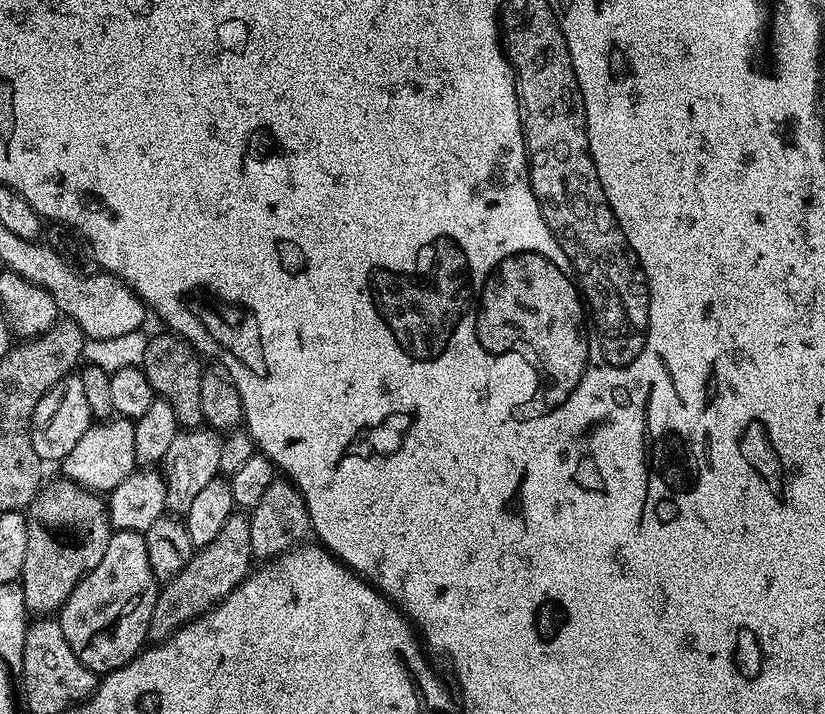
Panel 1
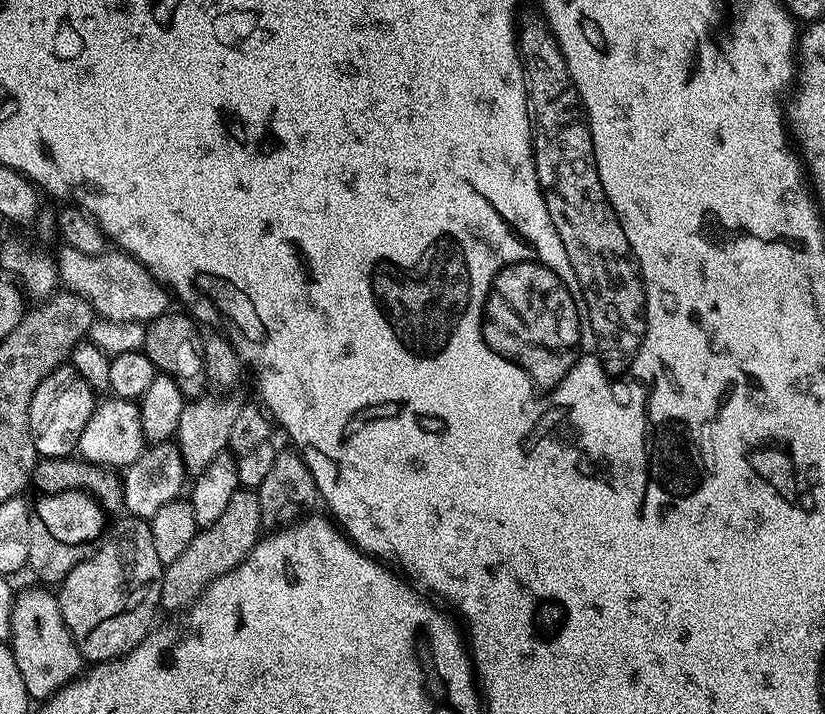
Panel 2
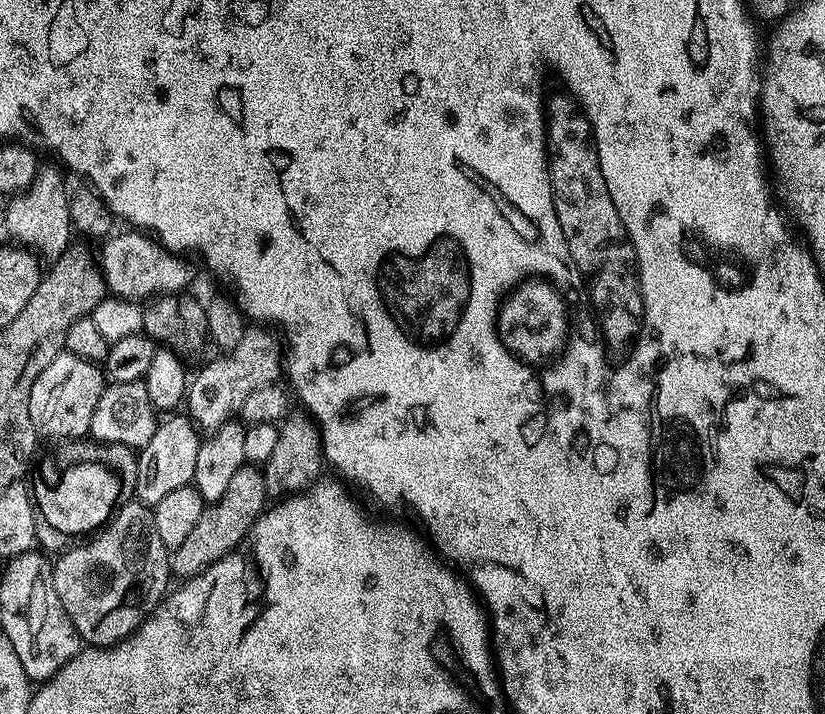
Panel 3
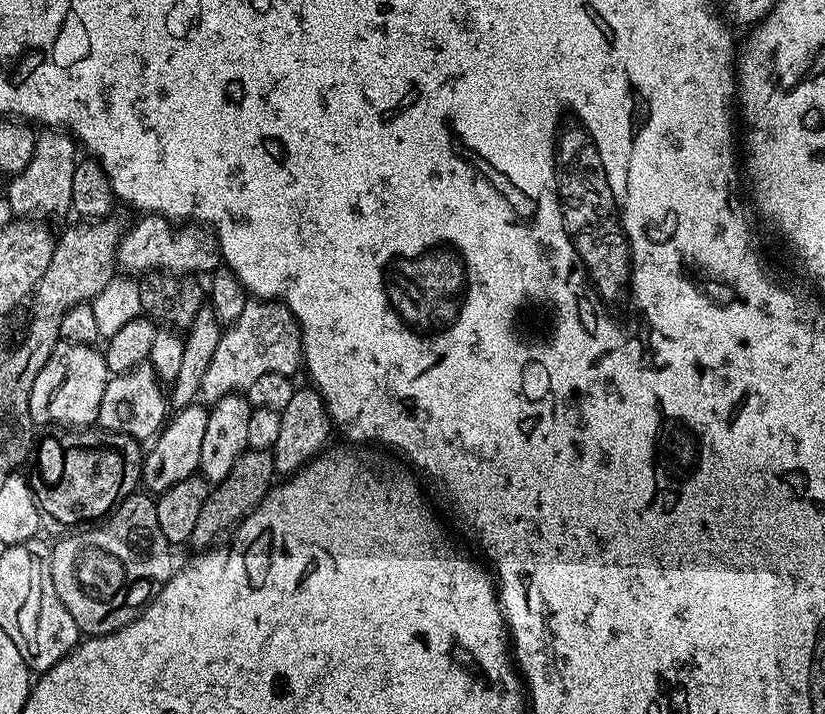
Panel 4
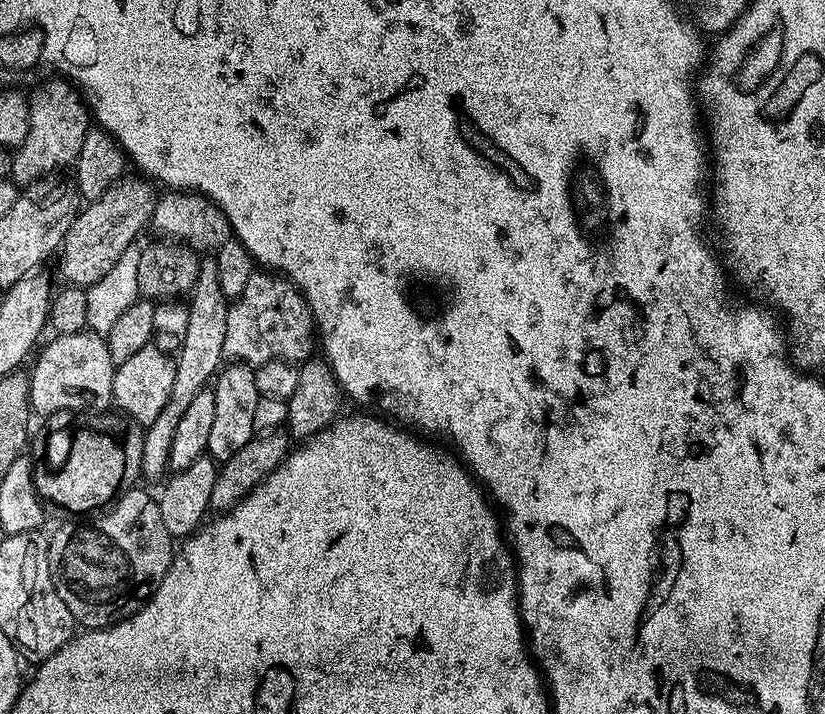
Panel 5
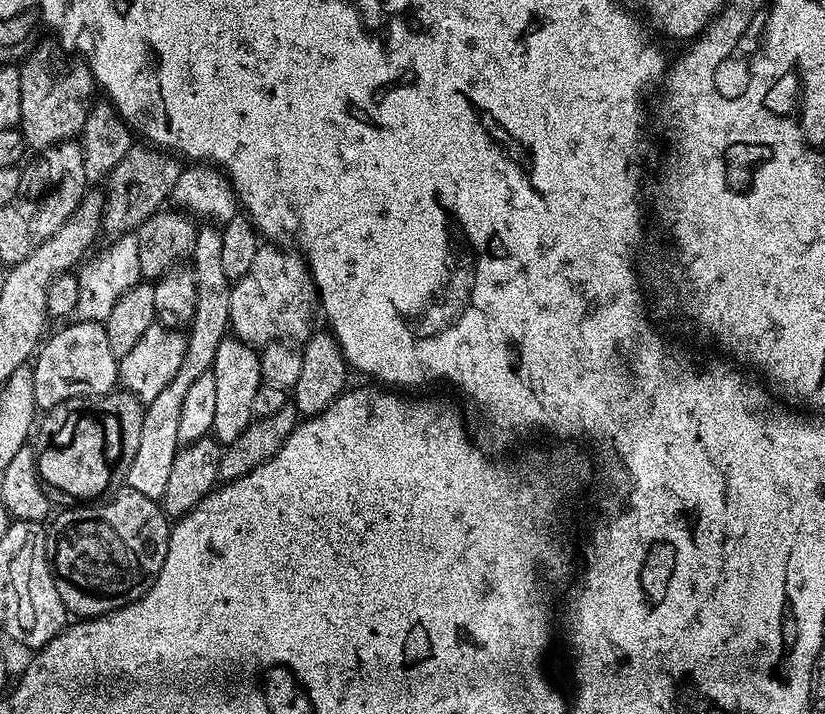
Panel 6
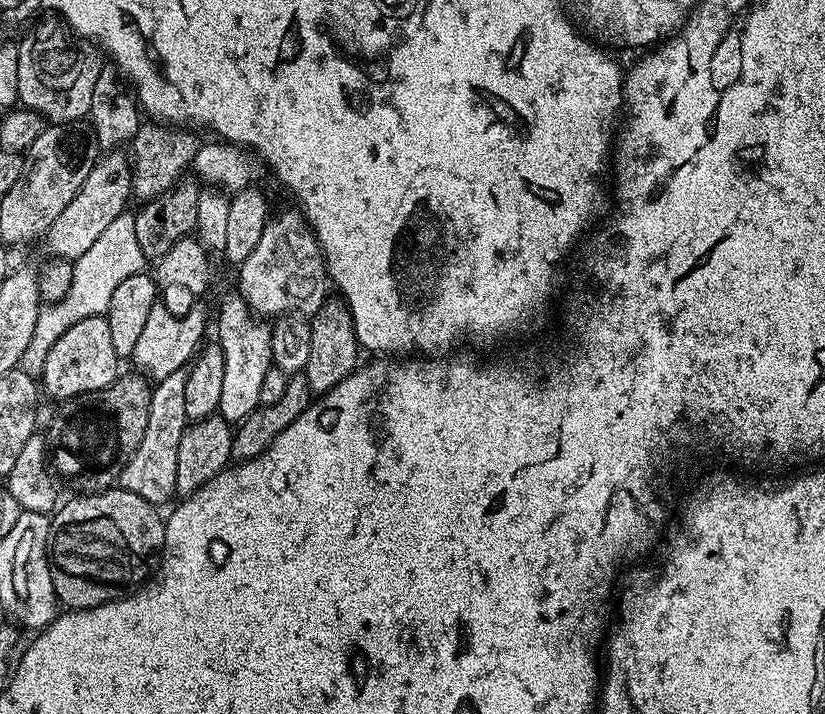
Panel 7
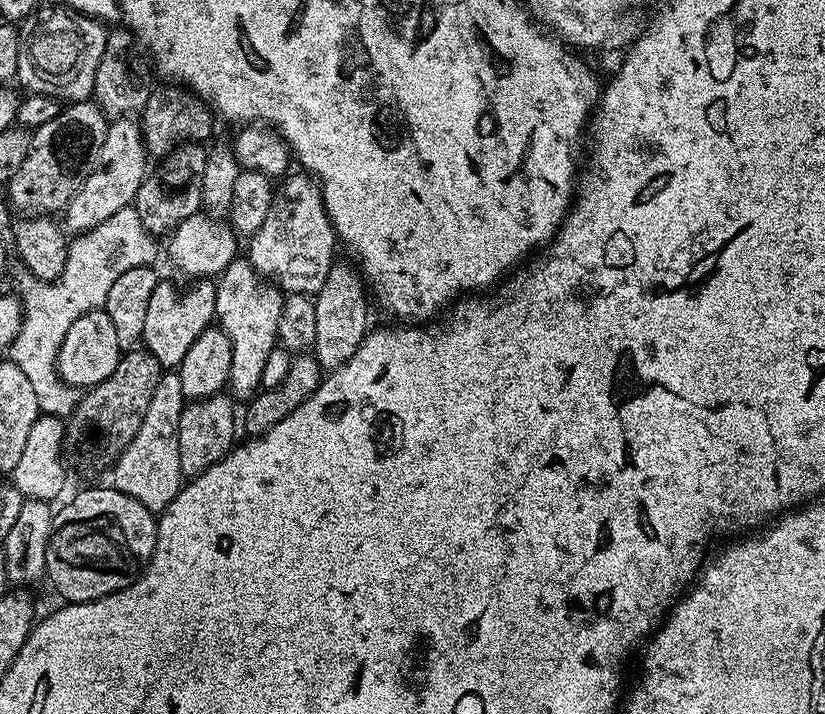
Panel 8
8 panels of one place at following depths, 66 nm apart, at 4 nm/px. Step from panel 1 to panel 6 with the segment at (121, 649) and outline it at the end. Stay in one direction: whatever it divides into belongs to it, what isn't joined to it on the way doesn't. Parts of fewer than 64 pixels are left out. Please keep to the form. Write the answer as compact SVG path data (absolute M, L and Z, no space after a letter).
M123 490L113 500L101 499L68 508L50 524L50 563L52 577L64 607L76 618L104 616L140 600L154 586L168 553L169 517L157 501L131 490Z

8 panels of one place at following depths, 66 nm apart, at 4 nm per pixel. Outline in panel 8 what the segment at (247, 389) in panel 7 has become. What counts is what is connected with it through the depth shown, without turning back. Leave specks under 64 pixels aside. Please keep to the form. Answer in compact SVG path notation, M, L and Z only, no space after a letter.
M246 258L230 261L215 285L215 323L224 331L226 338L230 338L232 347L228 388L237 401L244 402L261 391L262 369L266 366L266 358L270 358L270 350L278 346L279 316L286 296L275 284L262 278Z

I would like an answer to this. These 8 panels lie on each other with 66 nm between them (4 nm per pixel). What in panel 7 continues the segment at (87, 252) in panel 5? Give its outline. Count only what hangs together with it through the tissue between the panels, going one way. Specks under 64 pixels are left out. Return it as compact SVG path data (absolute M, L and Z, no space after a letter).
M144 122L130 142L130 167L132 186L130 189L137 201L152 200L163 192L168 192L180 179L180 171L191 165L194 154L198 154L202 140L195 136L195 131L185 130L180 126L169 126L163 122Z

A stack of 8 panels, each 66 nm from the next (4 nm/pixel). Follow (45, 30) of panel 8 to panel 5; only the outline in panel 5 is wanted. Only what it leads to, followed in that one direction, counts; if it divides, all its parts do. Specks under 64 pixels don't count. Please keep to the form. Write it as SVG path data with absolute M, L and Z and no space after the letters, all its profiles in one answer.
M52 78L31 94L29 133L12 156L10 180L17 186L27 186L51 177L59 168L75 165L82 142L90 130L90 113L81 93L67 79Z

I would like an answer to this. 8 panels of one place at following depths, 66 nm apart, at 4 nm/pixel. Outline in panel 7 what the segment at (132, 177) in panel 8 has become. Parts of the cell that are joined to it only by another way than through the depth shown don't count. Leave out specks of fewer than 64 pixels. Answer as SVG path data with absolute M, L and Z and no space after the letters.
M112 150L101 155L90 170L86 182L82 182L78 194L70 198L70 206L66 206L66 210L62 210L58 218L54 218L46 233L49 257L74 262L79 256L86 254L86 250L90 250L94 242L98 242L98 234L102 234L102 230L106 230L106 226L110 226L114 218L125 215L127 208L124 207L130 201L132 170L129 157L122 153L120 150Z

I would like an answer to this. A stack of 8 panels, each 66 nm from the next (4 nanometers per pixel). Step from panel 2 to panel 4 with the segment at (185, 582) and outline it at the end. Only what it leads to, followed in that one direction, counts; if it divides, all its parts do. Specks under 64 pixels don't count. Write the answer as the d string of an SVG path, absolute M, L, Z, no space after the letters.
M246 450L243 452L234 462L234 466L230 466L230 474L226 474L221 484L215 485L209 491L202 510L198 510L198 520L194 522L190 544L193 544L196 550L207 549L215 541L212 540L215 536L222 535L224 531L227 533L229 529L239 524L268 495L270 485L273 483L272 476L274 477L274 469L271 451Z

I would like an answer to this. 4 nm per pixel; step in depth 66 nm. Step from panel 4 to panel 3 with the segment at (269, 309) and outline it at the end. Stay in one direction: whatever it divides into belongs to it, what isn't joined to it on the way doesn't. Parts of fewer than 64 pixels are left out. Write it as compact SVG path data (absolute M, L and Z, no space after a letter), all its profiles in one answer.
M249 327L235 349L221 355L221 360L212 360L209 364L202 365L200 373L193 380L191 377L186 388L186 412L192 423L201 429L219 429L231 417L228 415L239 409L250 391L267 381L272 376L271 372L276 372L279 368L281 371L282 348L278 340L277 344L270 333Z

